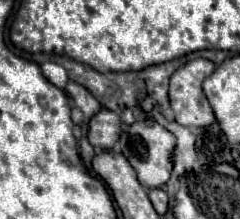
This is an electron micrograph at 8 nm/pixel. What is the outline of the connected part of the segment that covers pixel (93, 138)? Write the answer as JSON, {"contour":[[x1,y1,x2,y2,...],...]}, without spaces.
{"contour":[[102,109,98,115,92,117,90,121,90,131,88,131,88,141,104,151,110,151,114,147,114,143,120,137,120,129,122,121,116,113]]}

